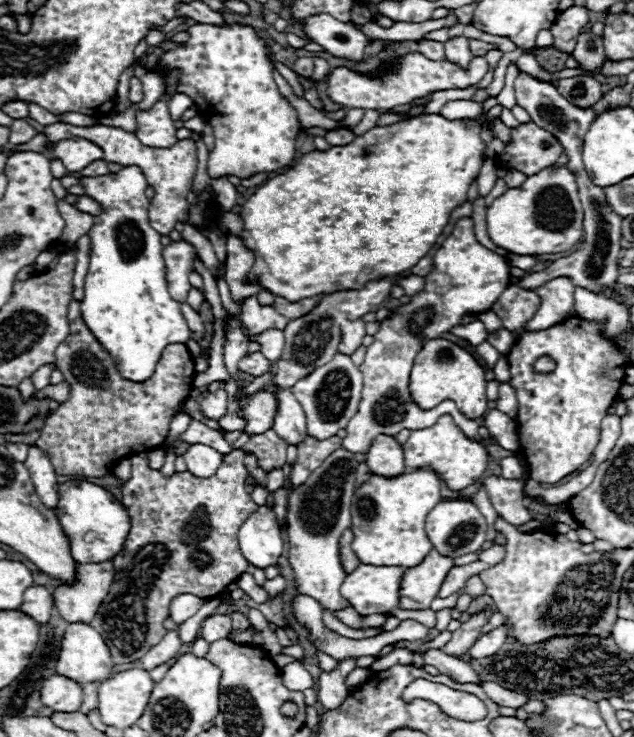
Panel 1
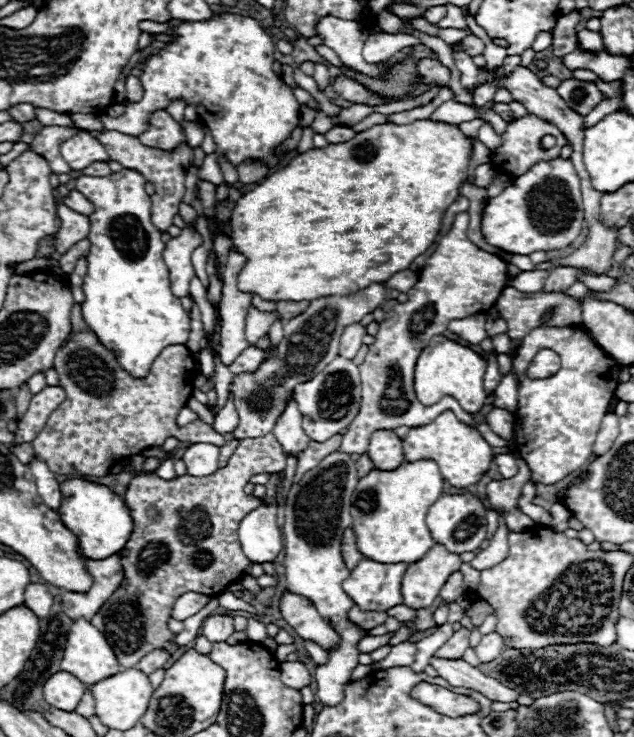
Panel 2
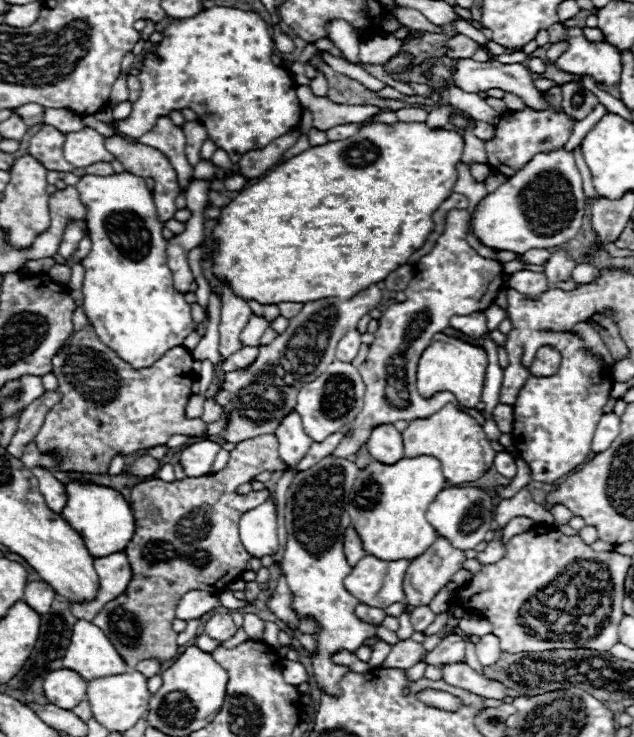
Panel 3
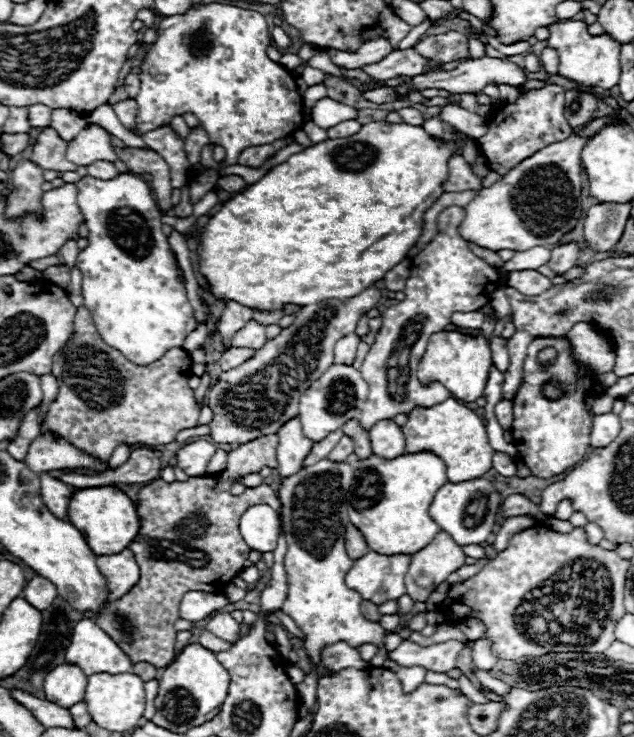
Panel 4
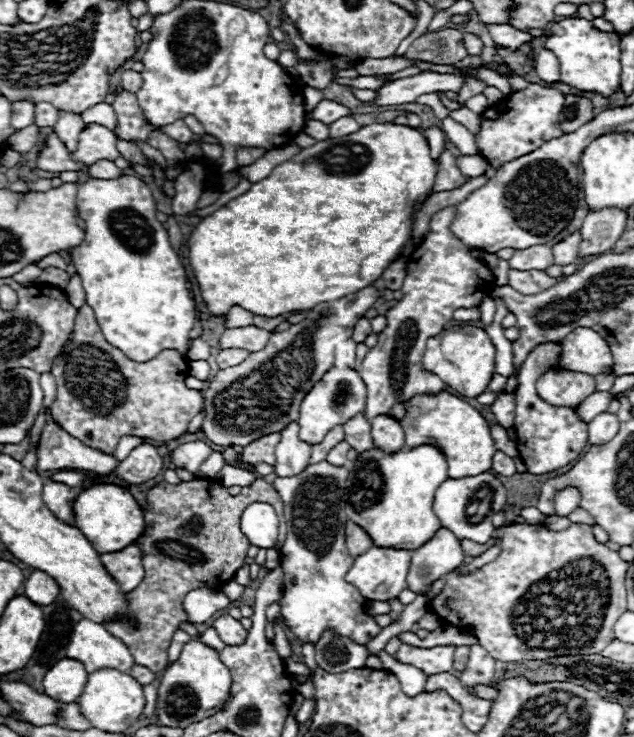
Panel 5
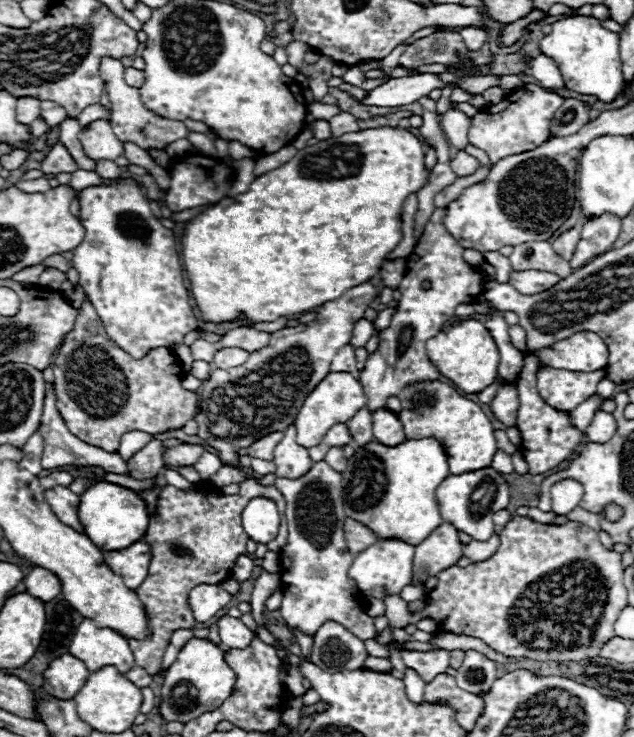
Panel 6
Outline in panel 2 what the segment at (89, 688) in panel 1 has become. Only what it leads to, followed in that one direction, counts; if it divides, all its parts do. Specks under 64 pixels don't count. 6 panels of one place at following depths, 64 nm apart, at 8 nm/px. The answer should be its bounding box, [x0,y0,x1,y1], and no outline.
[76,690,94,718]

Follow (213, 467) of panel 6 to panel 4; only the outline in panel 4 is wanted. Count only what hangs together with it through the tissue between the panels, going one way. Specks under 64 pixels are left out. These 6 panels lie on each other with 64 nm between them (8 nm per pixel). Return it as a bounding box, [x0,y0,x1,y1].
[206,450,226,476]

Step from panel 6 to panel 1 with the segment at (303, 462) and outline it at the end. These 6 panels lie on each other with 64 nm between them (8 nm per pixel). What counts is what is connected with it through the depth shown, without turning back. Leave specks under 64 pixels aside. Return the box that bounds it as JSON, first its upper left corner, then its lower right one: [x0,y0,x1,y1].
[272,390,306,446]

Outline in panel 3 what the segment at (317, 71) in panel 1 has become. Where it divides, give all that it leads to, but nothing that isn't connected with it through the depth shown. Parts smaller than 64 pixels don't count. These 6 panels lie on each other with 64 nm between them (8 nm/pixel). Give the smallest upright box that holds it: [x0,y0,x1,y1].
[310,71,328,97]

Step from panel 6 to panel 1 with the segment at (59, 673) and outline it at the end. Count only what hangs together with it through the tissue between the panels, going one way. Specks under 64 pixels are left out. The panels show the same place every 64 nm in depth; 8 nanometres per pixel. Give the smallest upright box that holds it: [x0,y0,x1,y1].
[42,674,82,712]

